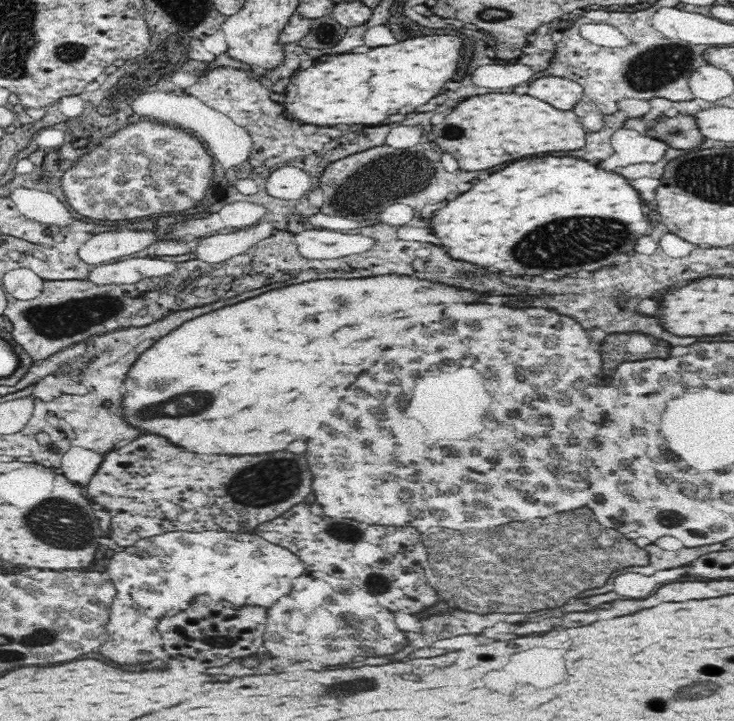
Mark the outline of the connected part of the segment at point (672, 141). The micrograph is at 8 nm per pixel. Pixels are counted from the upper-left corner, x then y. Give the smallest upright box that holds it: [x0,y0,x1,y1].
[650,114,704,148]

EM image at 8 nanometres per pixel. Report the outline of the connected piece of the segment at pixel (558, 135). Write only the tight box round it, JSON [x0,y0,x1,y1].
[432,94,588,170]

